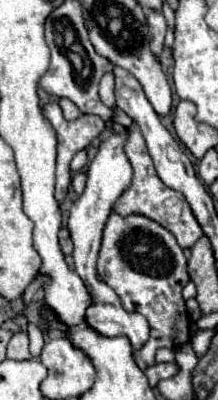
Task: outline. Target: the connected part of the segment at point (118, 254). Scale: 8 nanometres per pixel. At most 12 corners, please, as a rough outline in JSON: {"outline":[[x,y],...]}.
{"outline":[[111,213],[97,273],[149,321],[137,363],[187,343],[187,257],[165,227]]}

